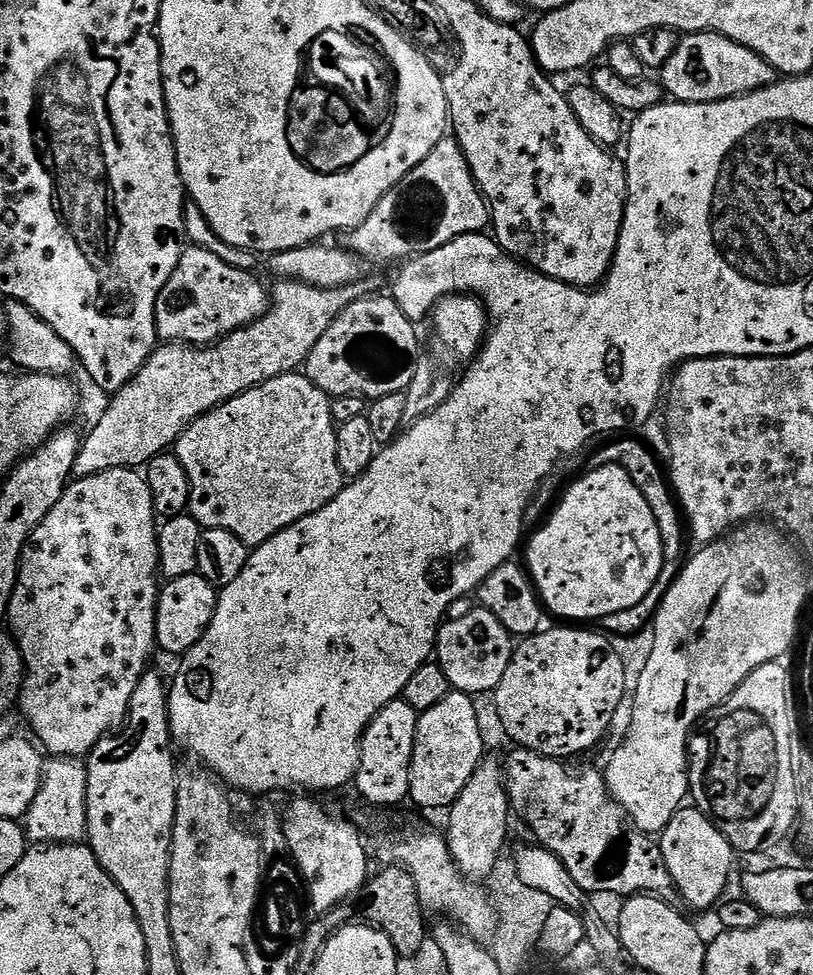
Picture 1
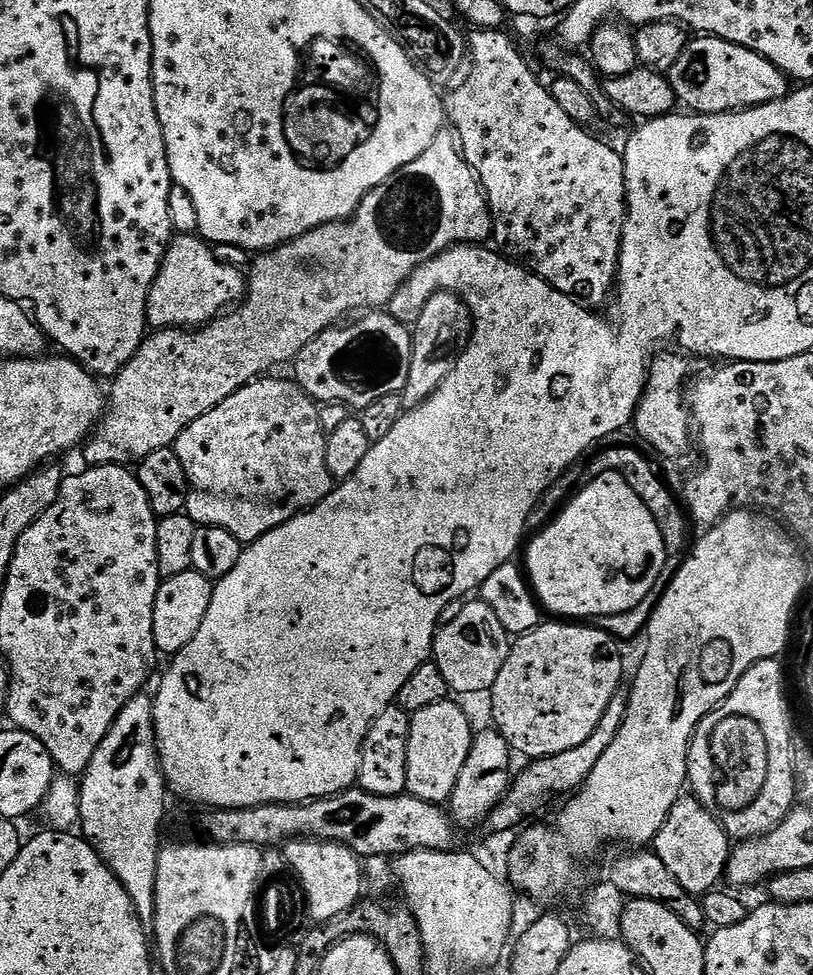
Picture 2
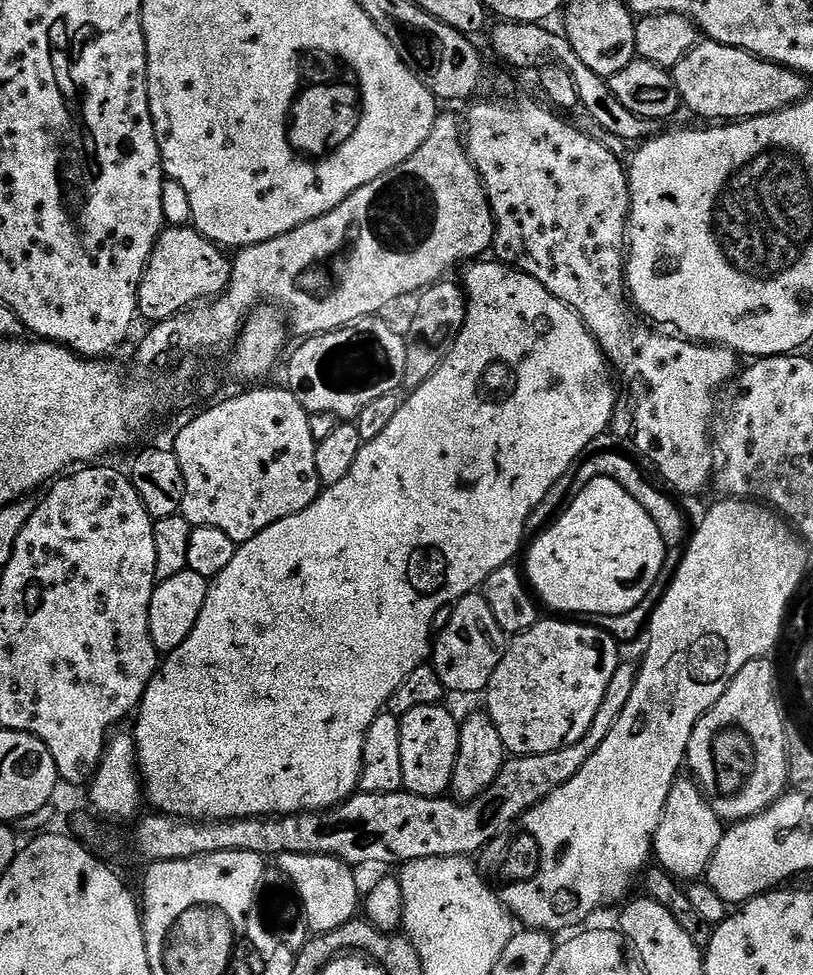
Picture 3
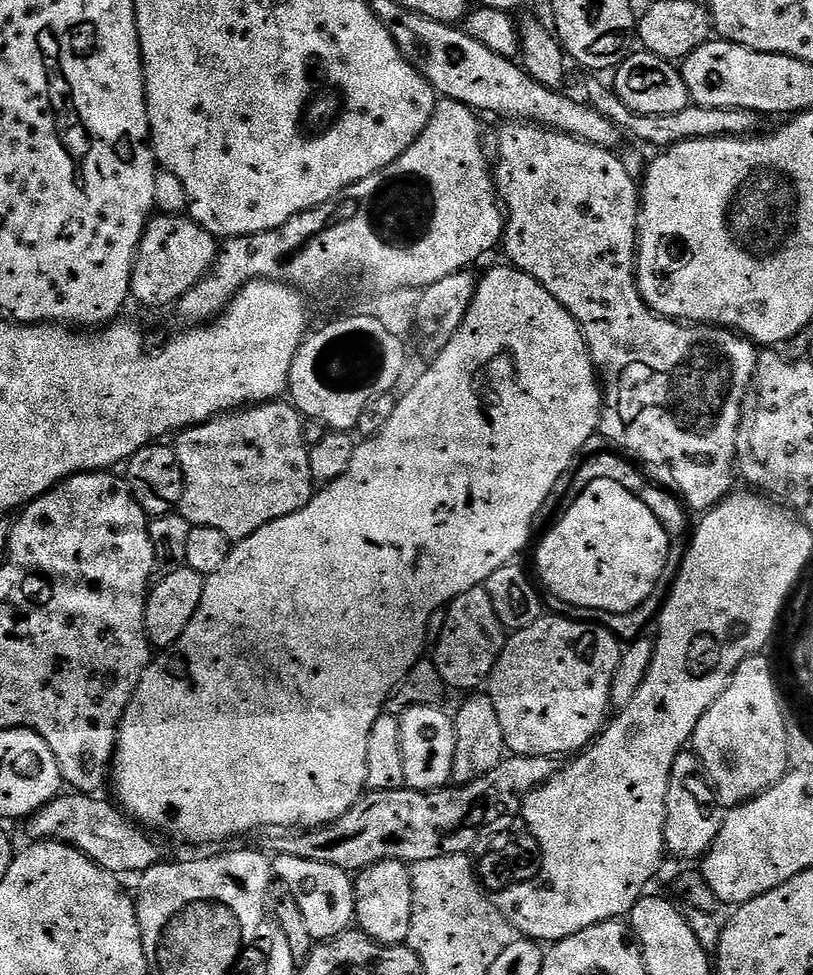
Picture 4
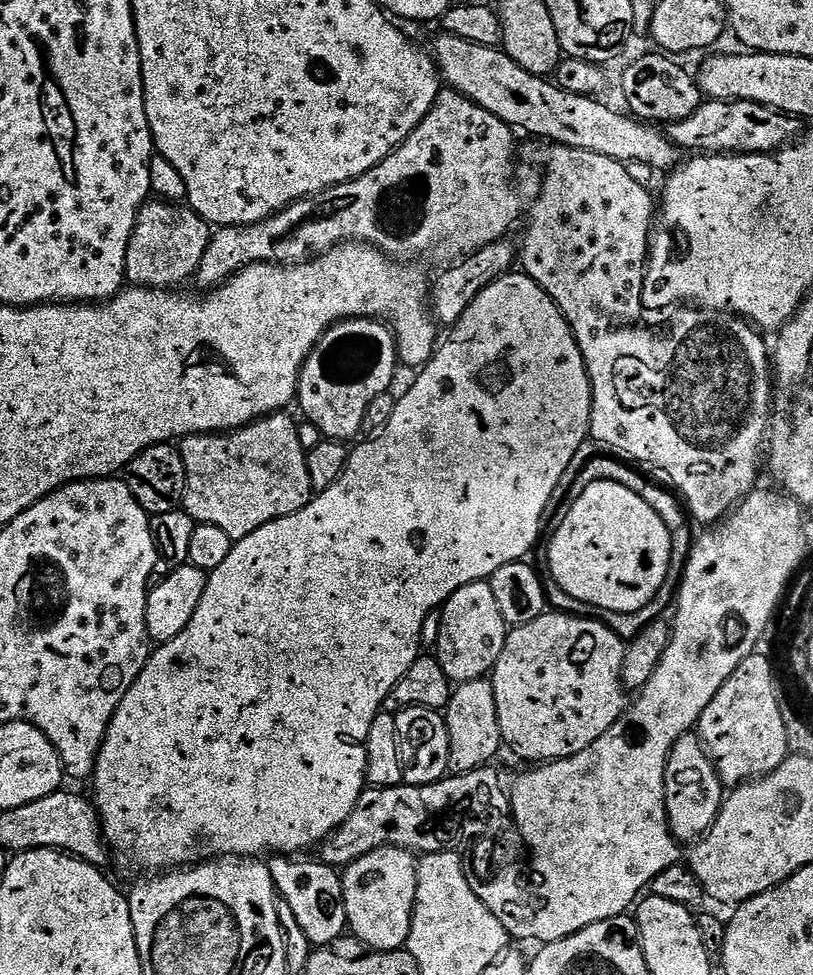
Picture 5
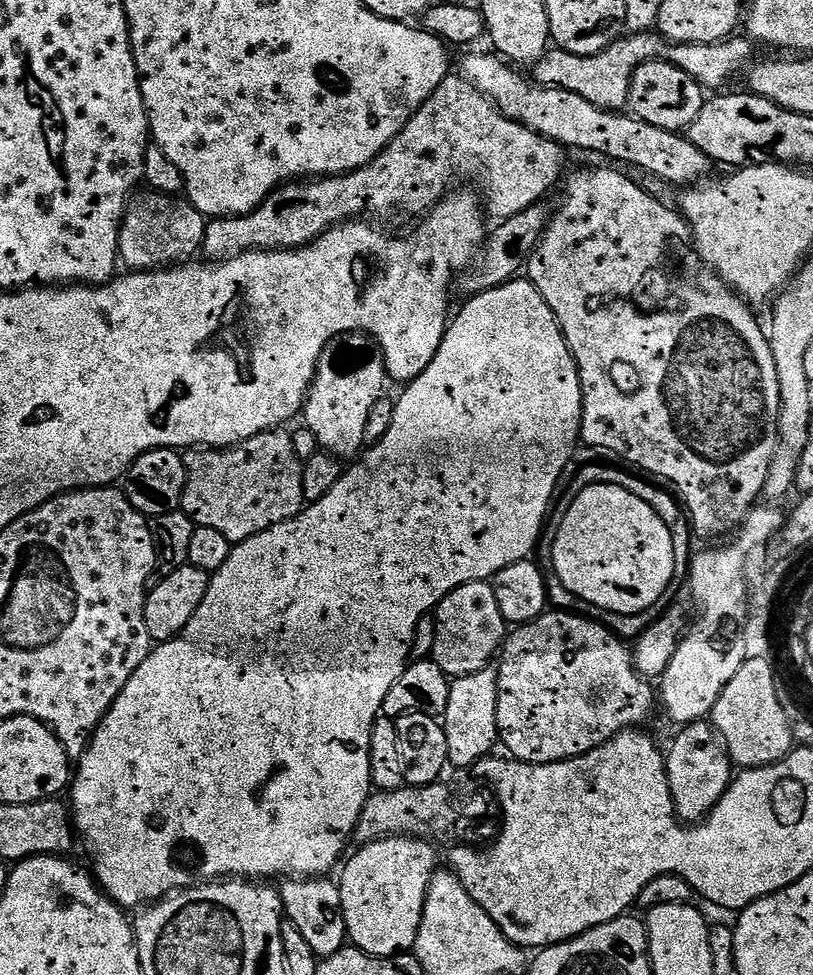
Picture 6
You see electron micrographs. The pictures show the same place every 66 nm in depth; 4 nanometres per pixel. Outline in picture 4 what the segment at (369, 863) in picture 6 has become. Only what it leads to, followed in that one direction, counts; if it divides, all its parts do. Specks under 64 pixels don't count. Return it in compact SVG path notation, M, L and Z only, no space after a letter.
M383 860L363 869L355 877L356 919L359 931L365 932L369 940L383 944L404 944L410 930L410 914L412 913L412 873L409 865L402 860Z

